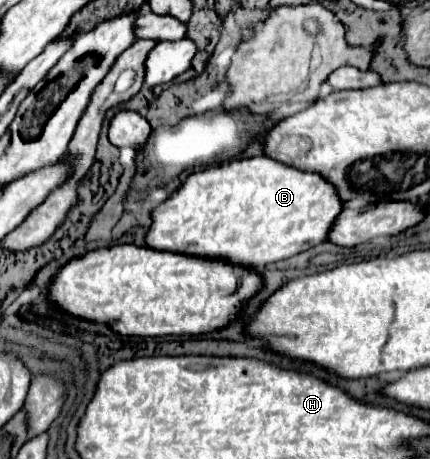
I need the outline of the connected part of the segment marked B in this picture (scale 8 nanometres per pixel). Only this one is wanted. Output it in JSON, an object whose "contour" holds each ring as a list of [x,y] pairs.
{"contour":[[[260,155],[192,173],[170,199],[152,211],[154,223],[146,235],[146,243],[158,251],[196,257],[222,257],[232,263],[264,267],[272,261],[288,259],[300,251],[328,241],[328,233],[332,231],[342,209],[344,201],[340,199],[338,189],[320,173],[298,171],[296,167]]]}

